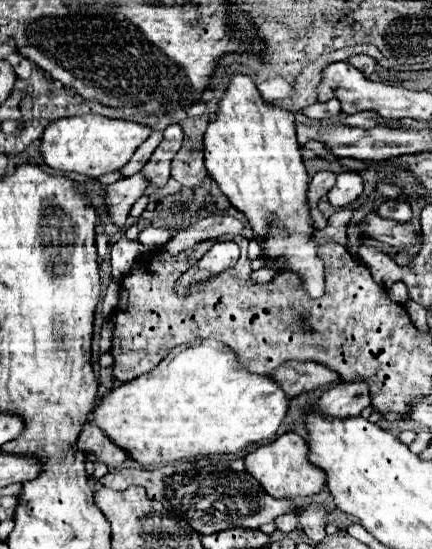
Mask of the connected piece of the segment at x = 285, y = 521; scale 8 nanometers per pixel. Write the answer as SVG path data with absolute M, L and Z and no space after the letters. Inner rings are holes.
M295 512L281 514L279 518L275 518L275 524L277 524L277 530L281 530L281 532L291 532L291 530L297 528L297 514L295 514Z

